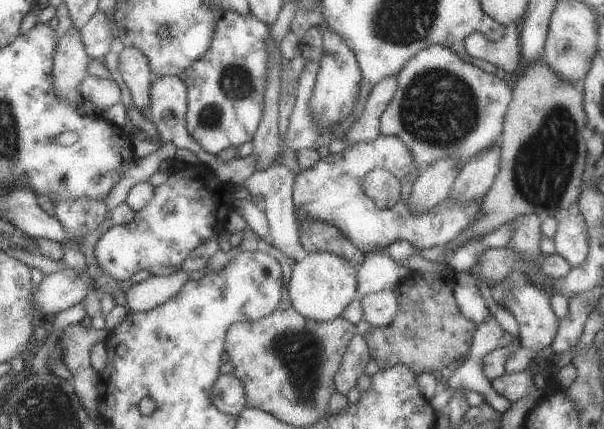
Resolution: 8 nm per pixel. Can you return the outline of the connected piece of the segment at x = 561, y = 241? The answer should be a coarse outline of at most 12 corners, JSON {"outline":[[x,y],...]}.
{"outline":[[575,209],[558,217],[555,253],[571,266],[587,255],[587,232]]}

